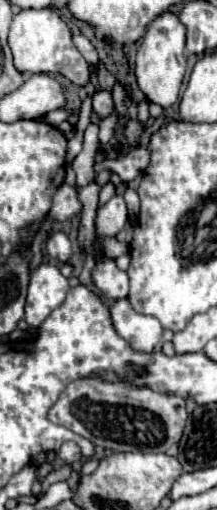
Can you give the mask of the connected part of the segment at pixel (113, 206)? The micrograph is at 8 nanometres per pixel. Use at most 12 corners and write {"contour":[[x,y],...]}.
{"contour":[[121,195],[97,209],[95,233],[115,237],[127,221]]}

